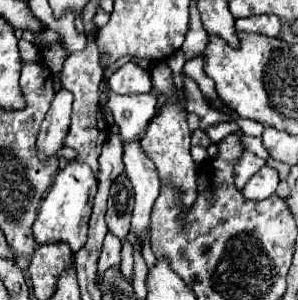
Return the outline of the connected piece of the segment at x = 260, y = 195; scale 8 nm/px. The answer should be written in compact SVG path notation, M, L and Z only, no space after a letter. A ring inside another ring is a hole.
M265 165L265 167L259 169L259 173L255 173L255 175L247 181L247 185L245 185L245 189L243 189L241 193L243 193L245 199L263 201L263 199L267 199L267 197L271 197L271 195L275 193L277 185L279 185L279 175L277 175L277 171L271 169L269 165Z

